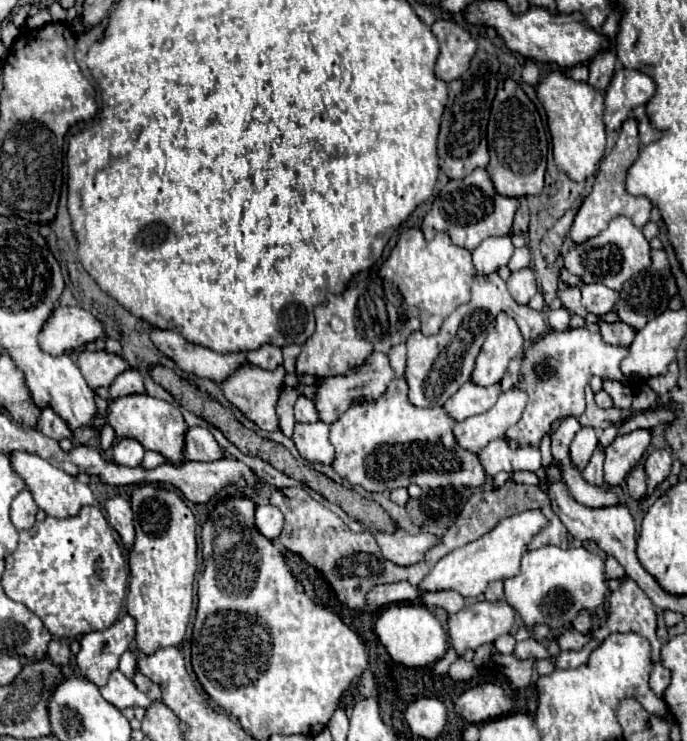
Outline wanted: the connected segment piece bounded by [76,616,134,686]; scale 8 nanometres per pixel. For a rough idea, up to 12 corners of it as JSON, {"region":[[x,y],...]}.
{"region":[[134,620],[80,640],[84,678],[104,686],[134,640]]}

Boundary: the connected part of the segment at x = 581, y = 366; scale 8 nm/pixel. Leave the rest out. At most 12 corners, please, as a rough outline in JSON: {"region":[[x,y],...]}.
{"region":[[586,328],[546,332],[522,354],[526,410],[504,438],[540,446],[582,416],[592,376],[624,380],[628,348]]}

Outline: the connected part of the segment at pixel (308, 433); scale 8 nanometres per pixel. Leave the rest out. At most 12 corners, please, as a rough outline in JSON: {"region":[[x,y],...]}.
{"region":[[296,422],[292,442],[308,462],[332,464],[324,422]]}

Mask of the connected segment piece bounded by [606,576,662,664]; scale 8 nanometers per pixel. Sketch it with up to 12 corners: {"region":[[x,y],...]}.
{"region":[[628,576],[610,594],[606,626],[652,642],[658,662],[656,608]]}

